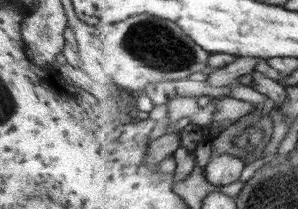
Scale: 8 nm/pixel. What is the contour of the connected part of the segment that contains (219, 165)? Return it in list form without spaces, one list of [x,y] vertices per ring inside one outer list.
[[[212,154],[205,168],[205,178],[217,186],[227,186],[239,180],[245,164],[243,160],[231,154]]]

